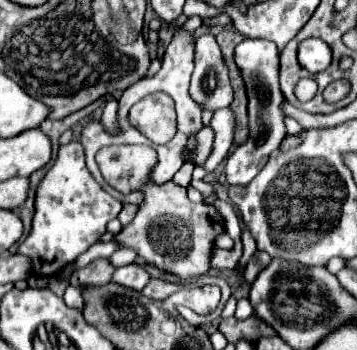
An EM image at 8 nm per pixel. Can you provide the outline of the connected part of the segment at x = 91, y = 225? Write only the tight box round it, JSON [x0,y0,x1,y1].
[19,140,123,274]

